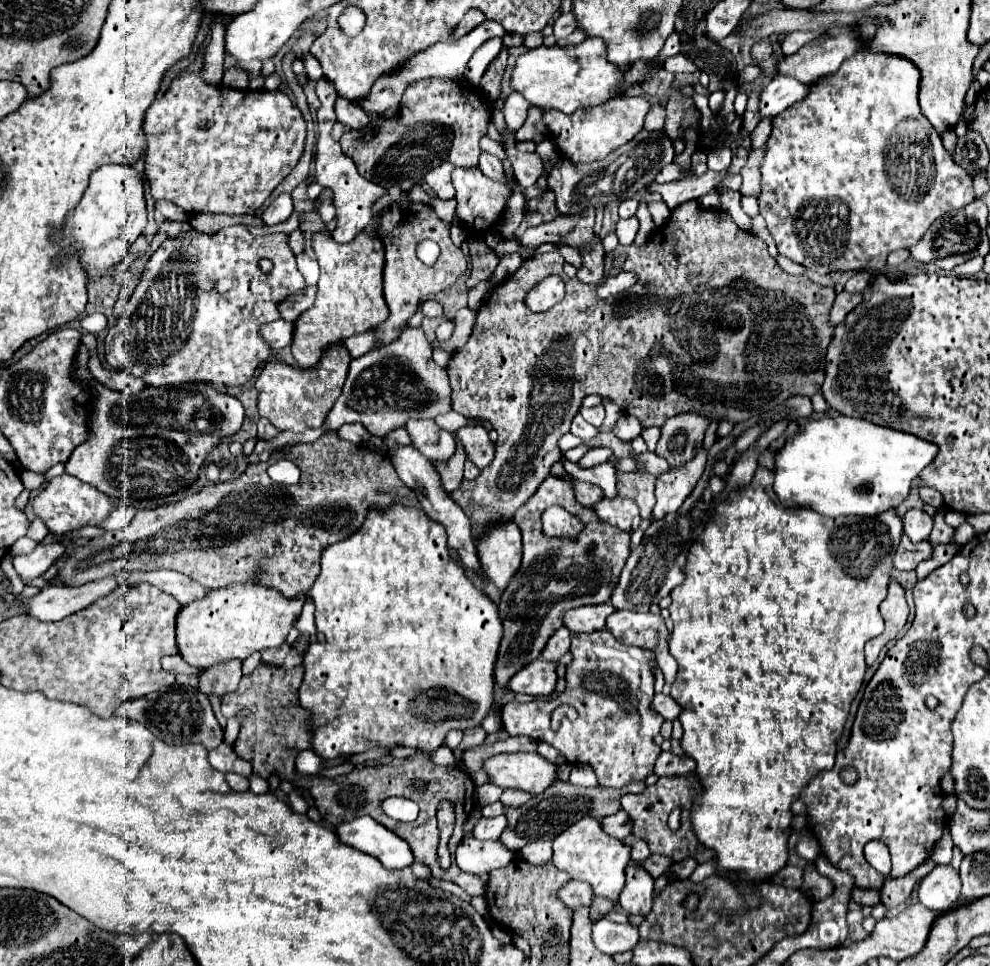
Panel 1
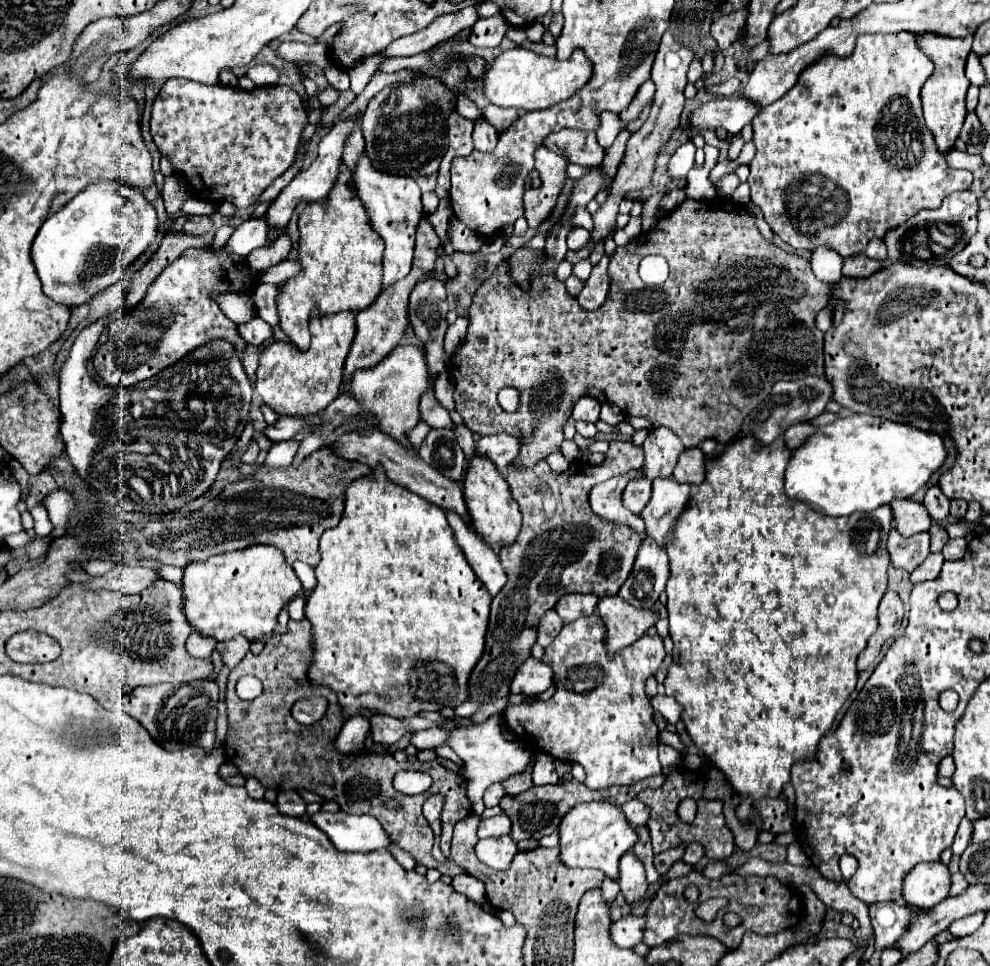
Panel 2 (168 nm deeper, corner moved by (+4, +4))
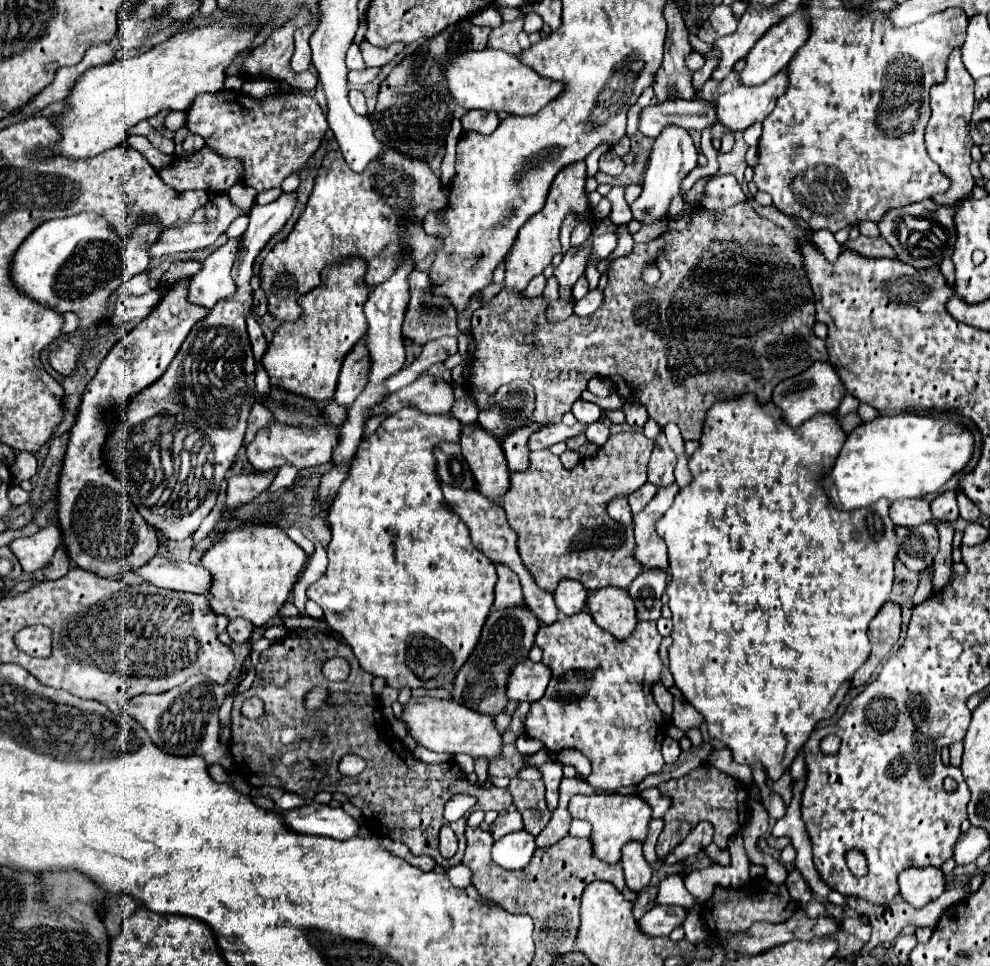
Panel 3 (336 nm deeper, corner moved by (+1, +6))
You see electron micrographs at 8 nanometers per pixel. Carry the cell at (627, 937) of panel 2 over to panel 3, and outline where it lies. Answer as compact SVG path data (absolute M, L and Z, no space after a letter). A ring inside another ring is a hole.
M659 904L639 920L639 926L647 936L669 936L685 920L685 912L687 908L677 904Z

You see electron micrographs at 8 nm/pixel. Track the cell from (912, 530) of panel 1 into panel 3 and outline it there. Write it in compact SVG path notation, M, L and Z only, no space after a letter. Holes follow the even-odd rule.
M906 498L893 502L889 516L895 526L907 526L907 528L931 522L933 518L929 502L923 498Z

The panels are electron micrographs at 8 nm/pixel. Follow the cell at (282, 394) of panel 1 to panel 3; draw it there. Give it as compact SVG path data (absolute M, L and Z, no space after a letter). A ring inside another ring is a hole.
M345 260L345 264L323 268L321 284L299 300L303 310L301 318L297 318L297 322L281 322L261 358L271 384L315 402L333 396L345 354L367 330L363 302L369 296L369 286L361 284L361 276L365 276L365 260Z

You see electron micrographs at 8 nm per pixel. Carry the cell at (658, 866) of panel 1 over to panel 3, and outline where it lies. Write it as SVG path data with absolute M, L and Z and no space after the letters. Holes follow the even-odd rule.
M699 822L691 832L689 836L665 858L667 864L675 864L687 856L693 856L697 854L701 848L709 846L713 840L713 826L709 822Z

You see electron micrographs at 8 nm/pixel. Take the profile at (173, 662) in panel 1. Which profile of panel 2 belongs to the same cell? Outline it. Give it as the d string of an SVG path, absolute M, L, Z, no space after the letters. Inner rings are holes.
M192 632L186 640L186 652L190 652L192 658L202 658L206 662L212 662L212 650L216 648L216 640L212 638L200 638L198 632Z

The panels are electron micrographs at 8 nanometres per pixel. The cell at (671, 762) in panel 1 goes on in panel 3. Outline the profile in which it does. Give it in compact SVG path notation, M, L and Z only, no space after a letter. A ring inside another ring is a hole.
M665 736L665 740L663 740L663 760L665 760L667 764L673 764L679 754L681 754L679 742L675 742L673 738Z

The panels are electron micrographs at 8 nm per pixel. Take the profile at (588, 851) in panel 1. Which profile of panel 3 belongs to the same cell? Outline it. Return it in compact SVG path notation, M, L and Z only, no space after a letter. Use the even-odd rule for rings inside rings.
M617 792L591 794L591 796L577 794L569 800L569 812L573 818L585 818L593 824L593 834L591 834L593 852L599 860L605 860L609 864L619 862L623 844L633 840L643 842L647 838L651 822L651 808L649 804L645 804L645 800L641 800L639 794L617 794Z

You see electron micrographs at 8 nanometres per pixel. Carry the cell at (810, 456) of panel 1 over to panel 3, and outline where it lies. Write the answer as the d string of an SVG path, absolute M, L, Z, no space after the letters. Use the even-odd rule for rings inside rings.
M895 414L895 416L881 416L873 422L865 422L855 428L837 458L837 466L823 478L825 492L831 504L837 510L855 510L863 506L871 506L879 498L887 498L889 502L901 498L923 498L927 494L939 492L957 472L965 468L965 464L973 456L973 434L959 422L945 420L945 418L931 418L931 416L917 416L917 414Z

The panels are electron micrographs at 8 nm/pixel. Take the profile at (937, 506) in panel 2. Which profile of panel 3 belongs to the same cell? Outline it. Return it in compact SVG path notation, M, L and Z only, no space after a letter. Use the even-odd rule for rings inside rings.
M943 492L931 502L933 518L939 522L953 522L959 518L959 508L955 500L955 492Z

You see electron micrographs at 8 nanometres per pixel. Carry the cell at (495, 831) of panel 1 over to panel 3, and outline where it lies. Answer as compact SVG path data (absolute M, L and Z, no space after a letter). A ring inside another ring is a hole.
M507 812L507 814L501 814L493 824L491 824L491 836L495 840L503 838L505 834L509 832L517 832L517 830L523 830L523 820L521 820L521 814L519 812Z

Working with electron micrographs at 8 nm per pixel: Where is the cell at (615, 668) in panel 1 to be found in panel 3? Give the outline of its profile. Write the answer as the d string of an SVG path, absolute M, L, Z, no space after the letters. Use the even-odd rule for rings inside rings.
M579 612L575 616L561 616L551 626L541 626L535 644L543 648L543 664L553 670L553 678L545 696L531 704L525 720L525 734L543 740L551 752L561 752L563 748L581 750L593 764L589 776L593 788L619 790L623 786L639 784L649 774L661 772L665 764L661 756L665 720L651 694L651 686L659 680L663 668L659 658L661 634L657 632L655 622L639 622L625 640L617 640L601 630L589 612Z

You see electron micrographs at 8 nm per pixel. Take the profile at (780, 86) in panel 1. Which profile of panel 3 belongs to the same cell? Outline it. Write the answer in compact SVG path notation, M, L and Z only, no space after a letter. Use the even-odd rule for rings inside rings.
M665 100L655 106L647 106L639 114L639 132L647 138L657 138L657 134L667 126L677 124L689 132L703 130L717 124L715 102L693 100Z

